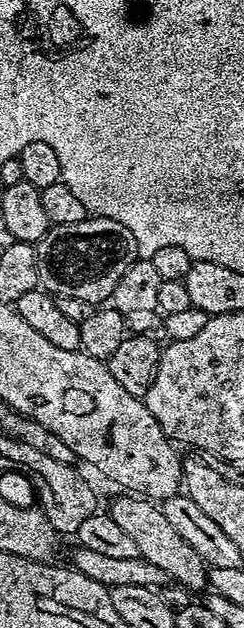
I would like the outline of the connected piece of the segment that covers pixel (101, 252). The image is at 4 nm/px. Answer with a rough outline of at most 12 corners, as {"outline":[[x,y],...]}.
{"outline":[[87,216],[36,244],[38,286],[102,304],[136,236]]}

